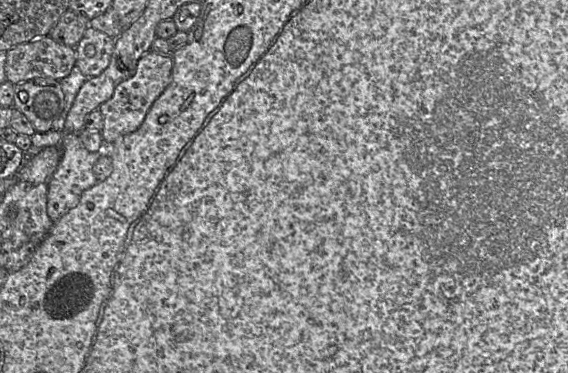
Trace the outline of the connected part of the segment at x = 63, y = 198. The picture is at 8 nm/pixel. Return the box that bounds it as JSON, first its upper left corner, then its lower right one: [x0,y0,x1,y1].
[30,130,101,223]

